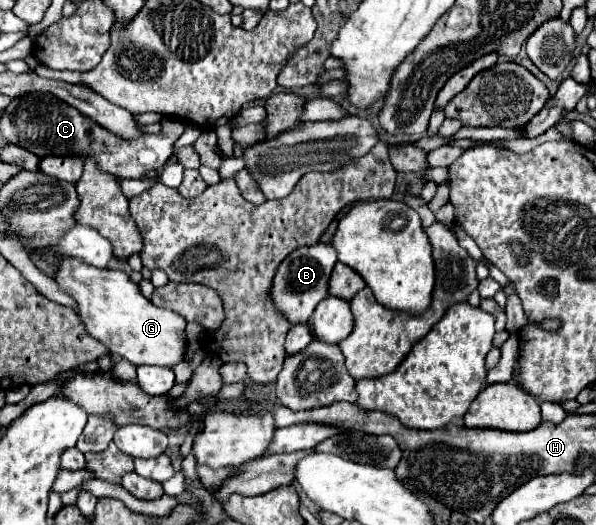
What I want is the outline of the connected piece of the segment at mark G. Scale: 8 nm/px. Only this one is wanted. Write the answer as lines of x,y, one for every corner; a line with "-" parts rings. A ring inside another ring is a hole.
65,259
57,273
57,285
75,301
81,309
81,319
97,341
101,341
111,353
121,355
133,365
159,365
173,369
185,357
187,337
185,319
175,311
153,305
143,297
139,287
123,271
97,269
77,259

